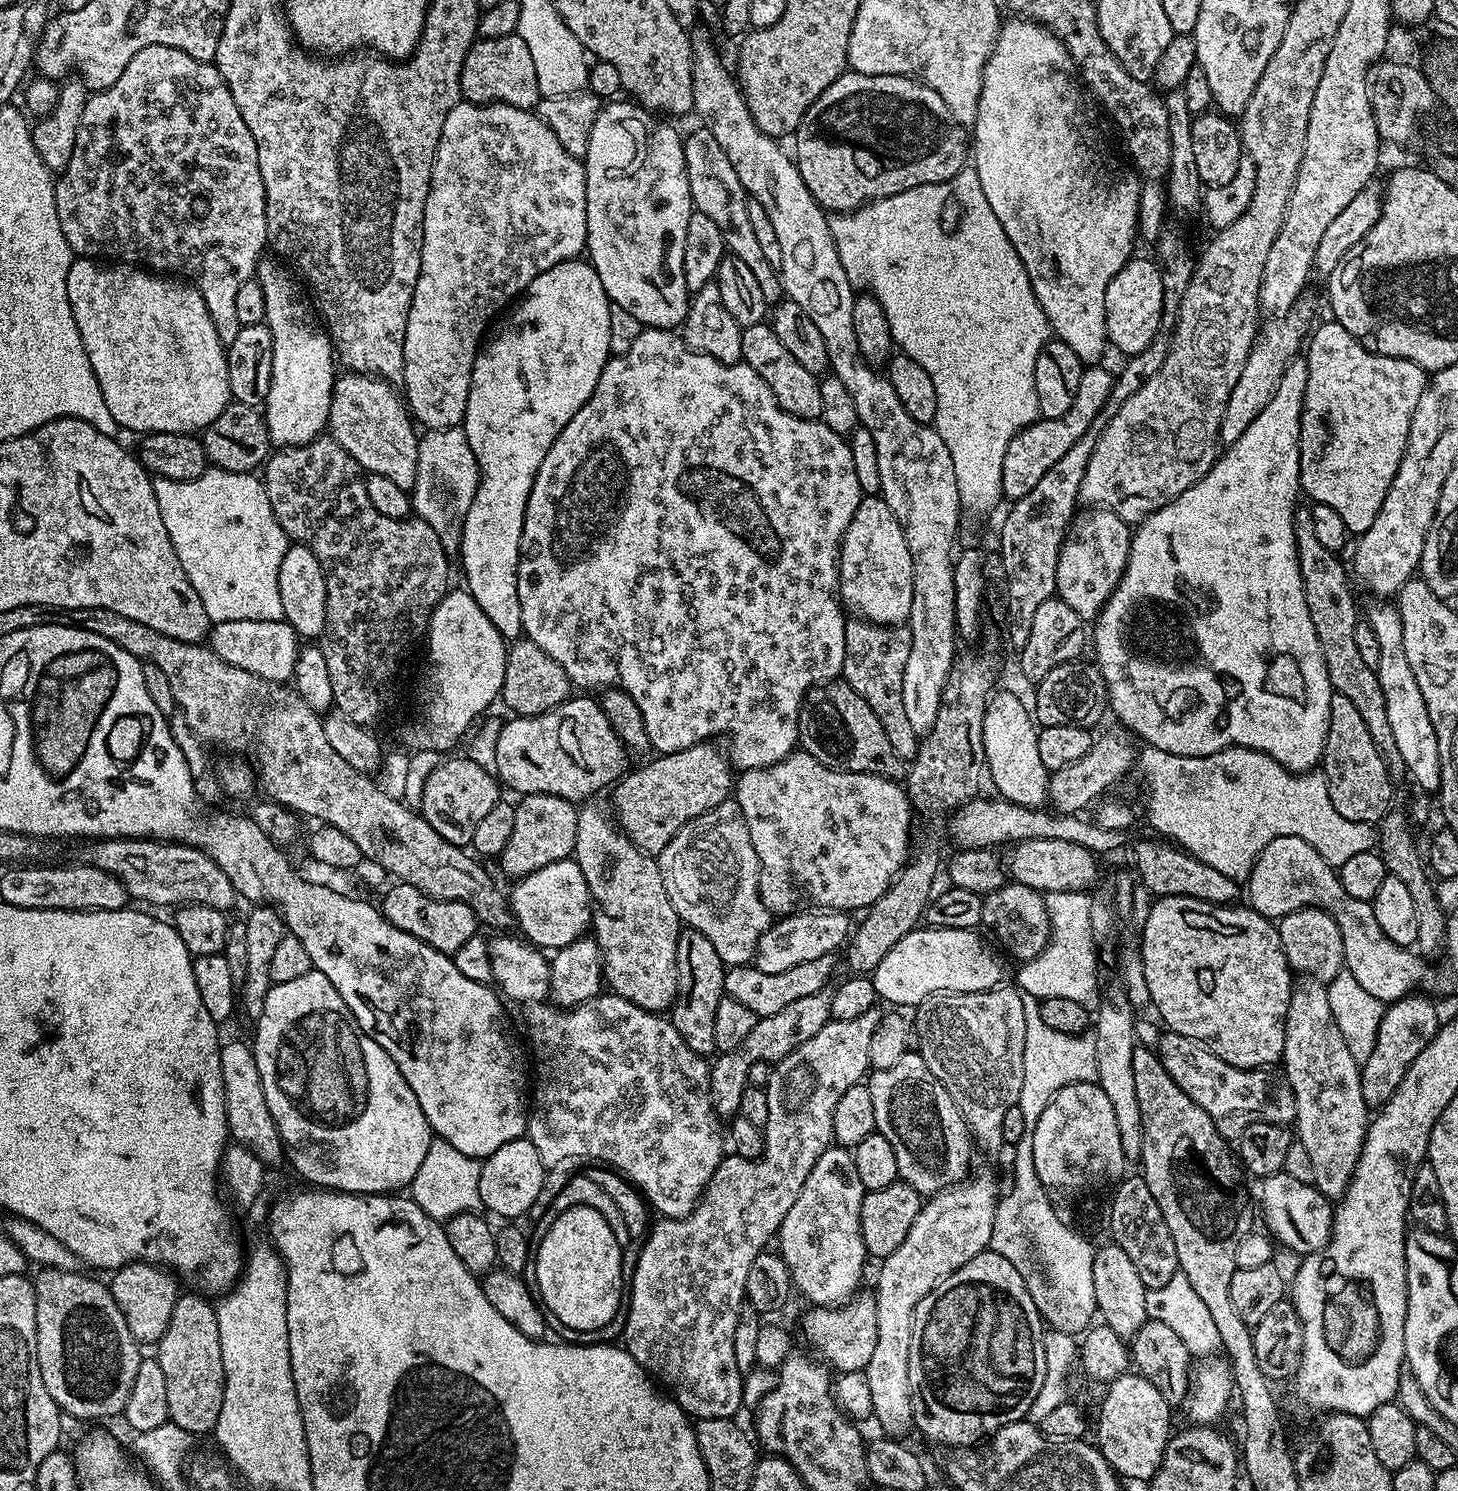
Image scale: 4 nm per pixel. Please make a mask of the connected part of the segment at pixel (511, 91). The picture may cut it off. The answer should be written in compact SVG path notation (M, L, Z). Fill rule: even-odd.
M513 34L477 39L464 59L460 75L460 95L470 104L509 104L515 108L535 109L542 97L533 55L522 38Z

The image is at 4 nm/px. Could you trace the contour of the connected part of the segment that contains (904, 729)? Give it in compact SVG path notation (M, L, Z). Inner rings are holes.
M852 618L844 625L846 630L846 654L842 679L866 698L866 706L874 710L890 746L903 758L911 762L916 756L918 734L910 727L906 709L902 706L902 670L906 670L906 658L910 658L910 630L901 624L874 624L868 620Z

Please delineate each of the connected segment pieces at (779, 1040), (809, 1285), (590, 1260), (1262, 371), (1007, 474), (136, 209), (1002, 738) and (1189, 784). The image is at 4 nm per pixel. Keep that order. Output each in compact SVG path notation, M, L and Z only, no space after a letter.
M824 989L818 994L806 995L790 1002L785 1009L778 1013L759 1017L757 1022L742 1045L734 1050L721 1053L711 1063L709 1073L709 1087L713 1093L713 1107L717 1115L724 1118L734 1116L741 1106L742 1094L748 1087L748 1078L751 1066L755 1062L766 1061L774 1064L784 1060L803 1042L808 1042L822 1026L828 1024L831 1019L832 998L831 991Z
M839 1146L828 1147L814 1162L814 1170L802 1186L802 1194L794 1202L792 1211L786 1214L778 1233L779 1256L786 1262L792 1275L792 1283L797 1293L801 1292L812 1306L835 1308L845 1304L856 1295L861 1287L860 1279L864 1276L864 1263L870 1260L866 1242L862 1238L862 1202L865 1188L854 1170L854 1158L851 1151Z
M580 1205L560 1214L541 1238L540 1244L534 1248L534 1257L537 1264L538 1296L551 1319L568 1320L568 1324L576 1324L576 1328L583 1331L597 1331L598 1326L610 1322L614 1309L622 1304L620 1295L626 1292L622 1286L622 1246L598 1210Z
M1293 310L1273 320L1276 321L1265 332L1263 329L1257 335L1256 343L1252 345L1250 354L1246 358L1246 366L1242 366L1242 375L1238 377L1238 382L1234 385L1234 390L1226 402L1226 414L1222 414L1220 423L1221 445L1227 446L1238 442L1238 438L1242 438L1246 426L1250 426L1250 422L1254 422L1254 418L1258 418L1258 414L1262 414L1266 402L1270 402L1270 398L1282 378L1282 370L1286 370L1286 366L1291 360L1297 359L1299 352L1296 351L1299 348L1301 351L1302 341L1309 331L1303 314L1299 310Z
M1104 366L1085 367L1082 379L1078 381L1078 394L1074 394L1074 403L1062 418L1050 418L1045 420L1038 418L1030 426L1026 426L1017 432L1015 438L1006 448L1006 458L1002 458L1002 490L1003 499L1008 502L1021 500L1034 486L1038 486L1038 481L1042 479L1042 474L1082 438L1090 430L1094 418L1100 416L1100 411L1106 406L1106 402L1112 393L1113 373L1108 373Z
M155 44L138 50L138 54L130 58L126 70L122 70L118 82L114 82L114 86L89 95L86 106L82 110L82 122L78 122L74 154L70 154L70 162L59 173L55 185L58 222L62 222L62 234L66 234L66 242L77 257L103 258L108 262L123 262L128 266L147 266L160 274L180 274L183 268L193 272L196 275L194 286L206 302L206 310L214 322L214 330L218 330L220 341L226 346L234 342L234 338L238 338L238 330L241 326L234 306L236 291L242 287L242 282L255 277L256 264L265 255L266 245L269 243L266 190L262 182L262 174L258 170L258 146L254 142L254 134L250 134L250 126L242 122L242 114L238 114L234 94L230 94L228 84L216 69L215 63L190 58L190 54L170 46Z
M1008 690L999 692L993 693L987 701L983 716L983 750L988 778L1001 799L1020 807L1039 809L1048 800L1050 773L1039 757L1035 719L1018 695Z
M1144 746L1138 752L1138 772L1139 768L1141 774L1144 775L1144 784L1148 787L1148 824L1158 831L1155 833L1169 838L1194 858L1206 862L1206 866L1219 870L1221 874L1226 874L1226 878L1237 882L1247 881L1258 854L1267 844L1274 842L1274 838L1293 836L1294 838L1302 838L1302 842L1310 842L1310 846L1314 846L1314 850L1318 850L1318 854L1322 854L1322 858L1326 858L1326 862L1337 870L1346 862L1346 858L1354 858L1354 854L1371 852L1378 844L1378 832L1373 825L1350 822L1346 818L1342 818L1342 814L1338 814L1338 810L1334 810L1334 802L1330 802L1330 790L1323 771L1291 772L1289 768L1283 768L1278 761L1270 758L1265 752L1259 752L1253 748L1224 748L1209 756L1179 756L1178 754L1170 754L1166 750Z

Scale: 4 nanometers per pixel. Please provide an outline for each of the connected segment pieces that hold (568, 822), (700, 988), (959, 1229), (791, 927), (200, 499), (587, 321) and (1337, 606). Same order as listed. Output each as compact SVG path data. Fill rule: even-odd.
M550 794L521 795L514 814L514 830L506 850L498 857L498 864L511 878L529 876L550 862L569 859L576 850L576 831L578 830L578 808L573 801L563 800Z
M684 926L678 934L676 947L678 966L678 990L670 1009L670 1019L674 1030L682 1034L682 1042L694 1050L694 1054L705 1058L716 1052L714 1042L714 1017L718 1015L718 1002L724 995L724 974L726 966L718 958L718 950L710 943L710 938L698 930Z
M988 1172L969 1175L951 1188L943 1188L941 1192L929 1195L921 1203L918 1218L914 1218L914 1226L910 1226L910 1234L902 1241L902 1246L894 1250L894 1254L883 1257L880 1277L876 1280L874 1295L878 1310L878 1346L874 1346L874 1354L864 1367L866 1382L870 1382L870 1402L872 1416L888 1438L904 1438L913 1431L912 1391L910 1390L910 1341L914 1339L914 1314L918 1302L941 1284L954 1270L966 1266L970 1258L982 1254L990 1242L991 1230L994 1227L995 1212L998 1205L996 1196L996 1180Z
M805 910L791 916L781 916L769 925L766 934L762 934L754 953L754 966L762 970L762 974L782 974L782 970L790 970L790 966L798 966L798 962L811 962L814 958L831 956L837 951L835 948L843 949L849 939L848 919L839 910Z
M215 466L209 467L198 478L190 482L177 480L153 479L154 498L158 502L158 510L162 514L162 523L166 526L166 534L170 534L170 542L178 554L178 562L182 562L182 570L186 570L186 578L190 578L190 586L198 590L198 598L202 598L202 606L206 606L206 614L215 623L234 622L235 620L282 620L282 598L278 594L278 570L282 566L282 558L289 546L289 539L282 526L278 526L278 518L274 518L274 510L270 510L270 498L266 498L264 481L259 475L250 472L231 472Z
M577 258L555 264L524 288L511 309L512 317L483 341L476 354L462 427L480 467L480 481L474 502L470 502L470 510L462 516L458 557L464 567L464 580L468 583L465 584L466 591L478 606L482 606L482 614L494 622L494 630L498 630L508 642L524 636L522 602L518 602L518 562L530 490L538 466L542 466L542 458L550 454L550 446L554 446L570 418L586 406L594 394L594 386L598 386L602 370L608 365L612 356L611 308L602 278L598 278L591 262Z
M1300 506L1296 510L1294 522L1296 535L1296 553L1298 554L1298 570L1302 574L1302 594L1306 594L1306 606L1310 610L1310 622L1314 622L1314 634L1318 634L1318 646L1322 646L1322 658L1326 662L1328 677L1335 695L1350 698L1350 703L1358 709L1362 722L1366 722L1366 730L1370 730L1370 738L1374 738L1374 746L1382 753L1387 764L1389 775L1399 778L1405 775L1402 756L1398 752L1398 742L1394 742L1394 730L1390 730L1390 717L1386 714L1386 698L1382 695L1382 686L1376 677L1376 669L1366 666L1358 654L1355 642L1356 600L1352 597L1353 585L1350 583L1350 572L1339 555L1331 552L1318 542L1314 534L1312 513L1307 507Z

